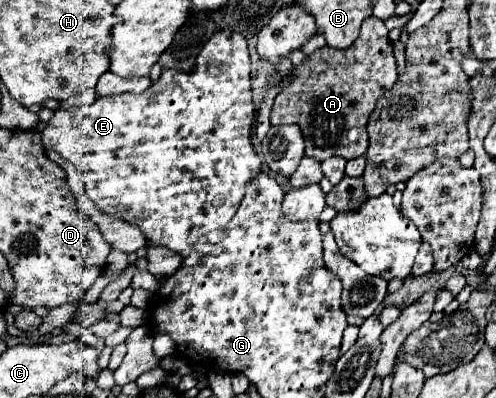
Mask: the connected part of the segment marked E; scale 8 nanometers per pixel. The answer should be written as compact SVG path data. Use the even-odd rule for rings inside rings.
M223 29L215 33L209 43L203 47L203 51L197 57L197 63L191 71L177 71L177 69L165 69L159 77L157 83L153 83L149 89L143 93L123 93L115 97L99 97L95 103L87 107L71 107L71 109L57 109L53 119L47 123L47 127L41 133L43 145L55 149L61 157L69 159L83 177L83 185L89 193L89 197L95 201L95 205L113 217L119 217L131 225L137 225L149 243L155 245L165 245L171 251L179 253L181 257L189 257L193 251L205 251L205 247L215 245L225 237L225 225L233 219L235 209L239 207L241 199L245 197L245 187L247 183L261 171L261 159L255 153L251 145L251 121L255 117L255 105L253 105L253 95L251 95L251 61L249 61L249 51L247 51L247 39L237 33Z

